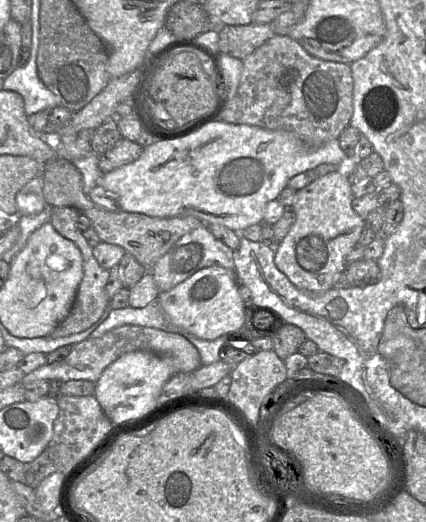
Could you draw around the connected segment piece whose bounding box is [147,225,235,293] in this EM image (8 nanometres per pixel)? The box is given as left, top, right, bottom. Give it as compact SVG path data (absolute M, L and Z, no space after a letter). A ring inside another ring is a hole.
M203 225L178 239L147 272L151 272L159 292L167 292L203 268L220 266L228 270L235 270L233 253L232 249L217 240L206 225Z

